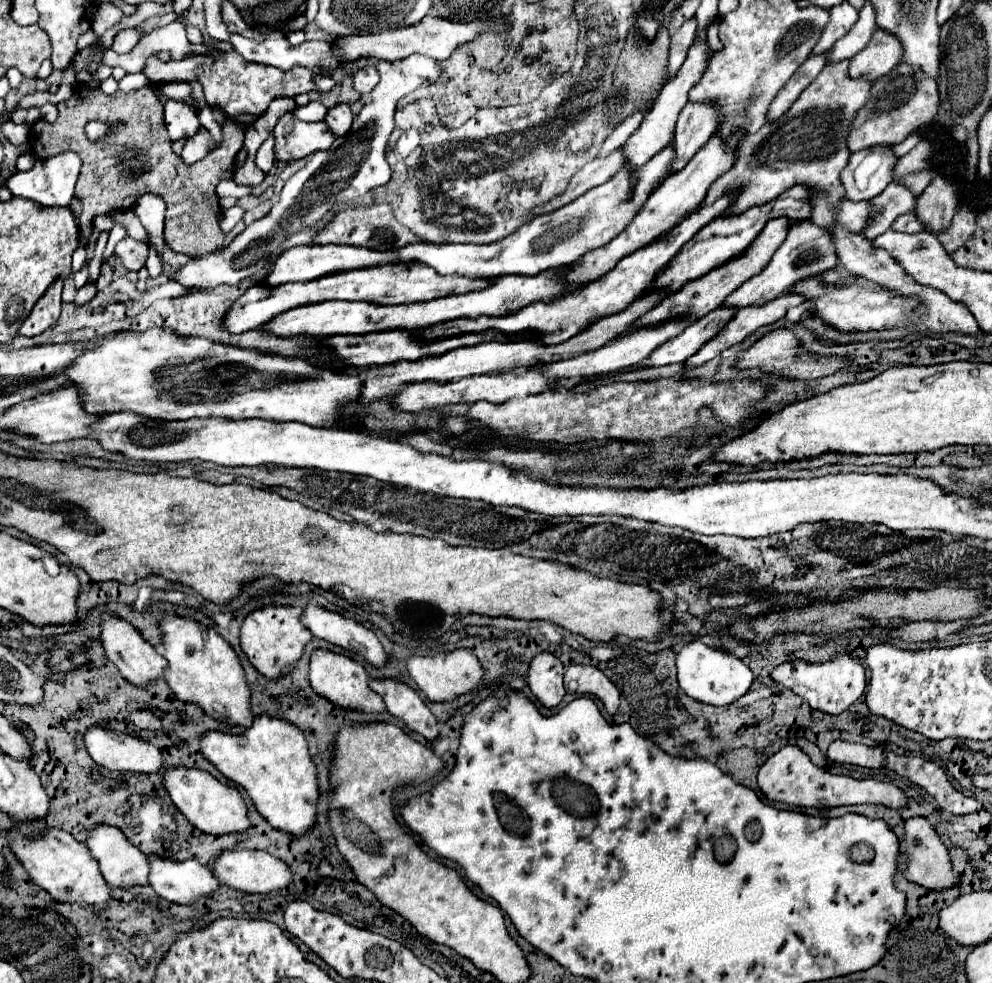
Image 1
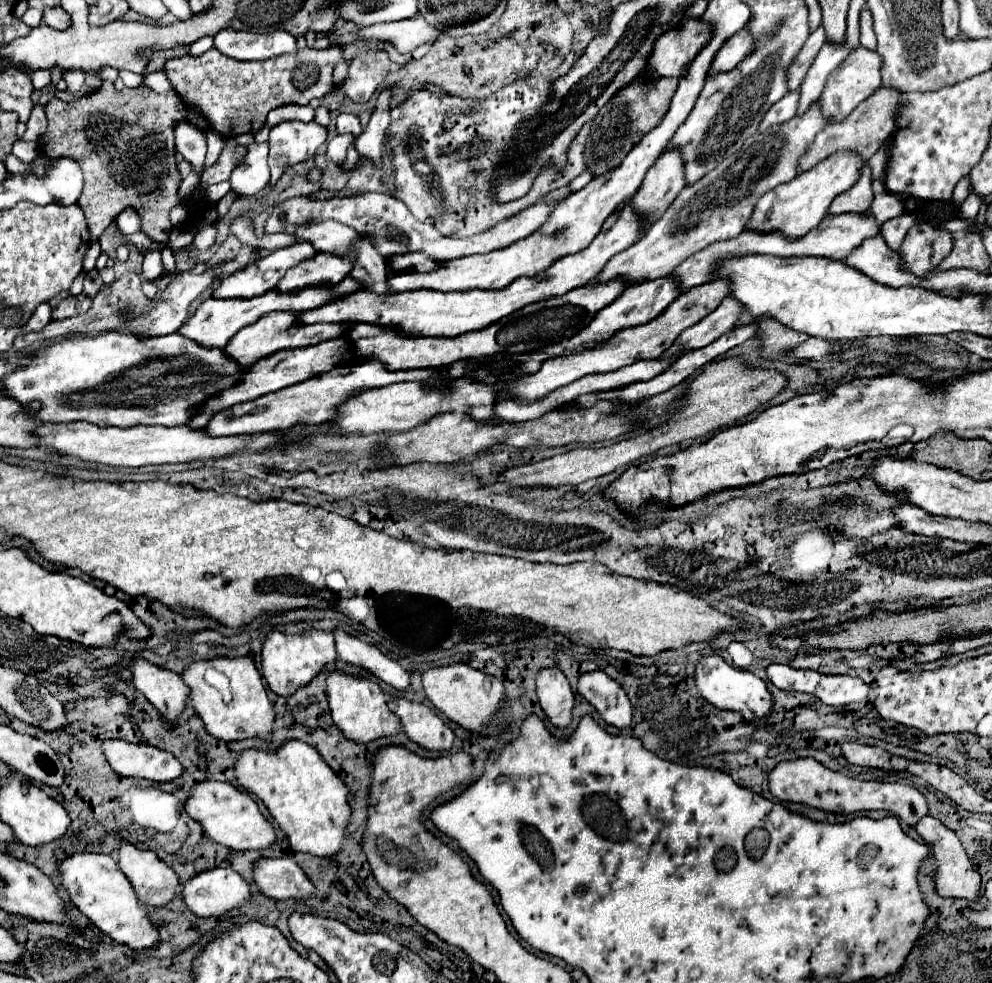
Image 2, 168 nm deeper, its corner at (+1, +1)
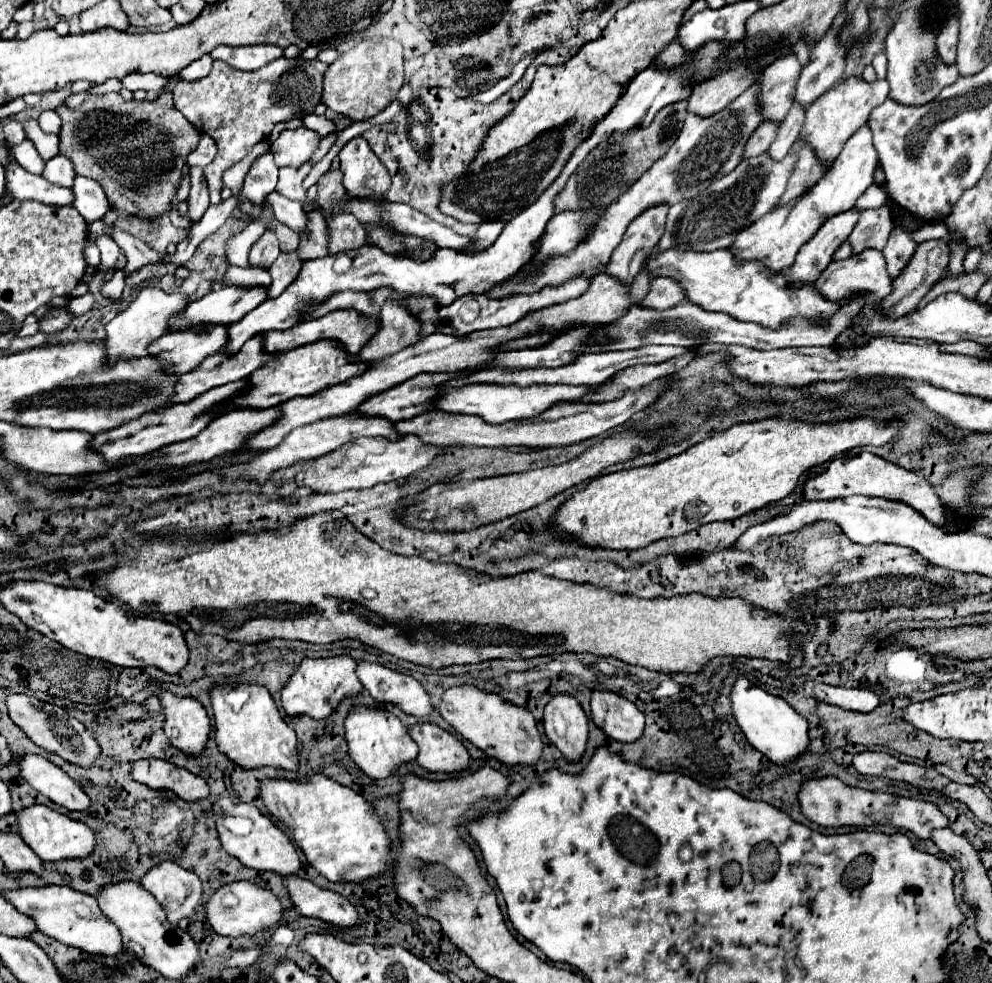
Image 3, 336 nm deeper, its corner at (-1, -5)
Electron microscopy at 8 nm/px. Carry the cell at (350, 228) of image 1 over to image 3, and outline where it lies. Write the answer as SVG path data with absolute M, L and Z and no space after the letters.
M266 231L250 251L250 267L270 267L276 261L276 235Z

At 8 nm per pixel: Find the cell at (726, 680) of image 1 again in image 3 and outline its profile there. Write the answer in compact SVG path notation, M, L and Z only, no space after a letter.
M740 677L734 685L732 709L734 709L734 717L740 725L740 729L748 737L748 743L756 751L766 755L772 763L786 767L786 765L796 763L798 757L804 751L808 751L808 747L810 747L810 735L808 735L810 723L808 723L808 719L798 715L784 699L766 693L764 689L752 685L744 677Z

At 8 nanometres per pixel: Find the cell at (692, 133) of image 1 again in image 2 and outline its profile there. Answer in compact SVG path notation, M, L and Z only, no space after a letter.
M668 149L648 169L644 183L632 197L632 203L638 213L644 213L650 219L650 223L654 223L676 199L684 185L686 179L682 153L680 149Z

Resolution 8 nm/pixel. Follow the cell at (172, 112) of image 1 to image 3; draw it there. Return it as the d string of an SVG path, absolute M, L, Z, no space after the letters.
M192 167L190 169L190 197L188 197L188 219L190 223L196 223L202 219L206 213L210 199L208 199L208 185L202 173L202 167Z

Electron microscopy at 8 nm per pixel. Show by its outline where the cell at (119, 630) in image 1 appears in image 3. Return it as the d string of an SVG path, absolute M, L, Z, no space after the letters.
M168 691L160 693L166 723L164 733L176 749L186 755L202 755L210 739L210 717L200 701L192 697L176 697Z

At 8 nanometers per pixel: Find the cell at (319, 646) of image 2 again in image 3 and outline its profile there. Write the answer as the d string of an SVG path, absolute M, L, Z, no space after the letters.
M348 655L326 659L304 659L296 673L282 689L282 707L286 715L310 715L312 719L328 719L342 699L362 693L364 687L356 675L356 661Z

